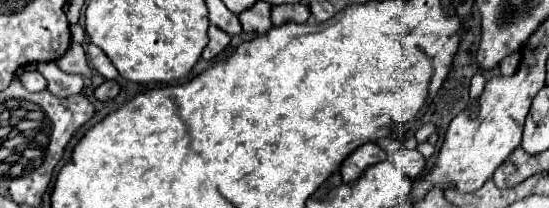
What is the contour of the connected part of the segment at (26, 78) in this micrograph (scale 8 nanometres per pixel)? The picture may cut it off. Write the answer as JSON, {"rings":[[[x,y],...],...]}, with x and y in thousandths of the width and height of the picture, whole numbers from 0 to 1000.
{"rings":[[[67,341],[38,351],[38,361],[31,361],[31,380],[38,389],[38,409],[42,409],[49,438],[78,438],[78,428],[82,428],[82,389],[78,389],[78,370],[75,370]]]}

